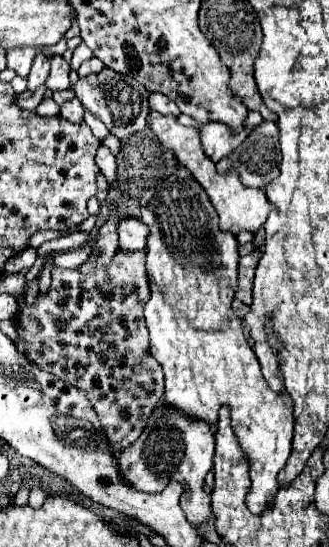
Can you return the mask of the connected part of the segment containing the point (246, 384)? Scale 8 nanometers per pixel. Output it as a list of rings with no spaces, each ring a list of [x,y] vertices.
[[[178,167],[174,177],[144,191],[140,197],[140,221],[150,229],[146,247],[146,273],[150,279],[152,297],[144,309],[146,327],[150,333],[150,353],[162,365],[166,375],[164,405],[174,405],[174,409],[182,411],[182,415],[208,425],[218,423],[220,407],[230,409],[234,435],[238,437],[238,443],[250,463],[252,485],[246,505],[254,515],[260,515],[272,507],[274,495],[278,493],[276,475],[290,457],[294,427],[292,399],[286,393],[278,395],[268,387],[260,371],[258,357],[242,333],[242,321],[232,311],[232,299],[238,289],[238,241],[232,233],[218,229],[218,215],[210,199],[200,199],[198,191],[200,187],[194,177],[184,167]]]

